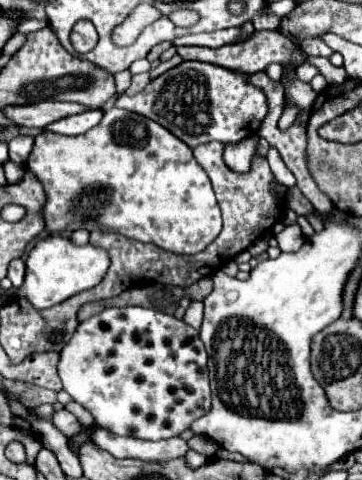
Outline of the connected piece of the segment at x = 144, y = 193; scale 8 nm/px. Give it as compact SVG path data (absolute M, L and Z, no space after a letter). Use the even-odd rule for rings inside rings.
M111 108L105 112L101 124L81 136L63 136L47 130L41 132L35 138L27 168L39 176L47 192L47 232L79 230L87 228L87 222L91 222L101 230L119 232L139 242L151 242L167 252L183 256L203 252L221 232L221 212L211 182L205 176L205 170L193 158L191 148L157 122L133 112ZM131 124L131 136L123 136L119 126Z

